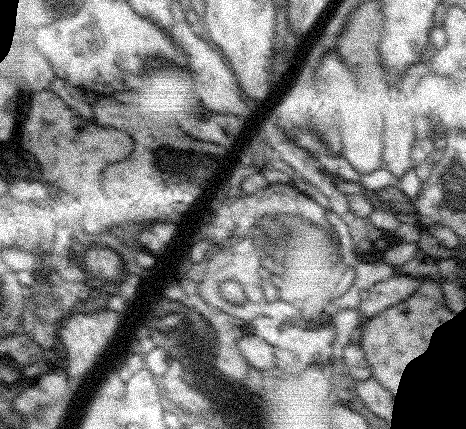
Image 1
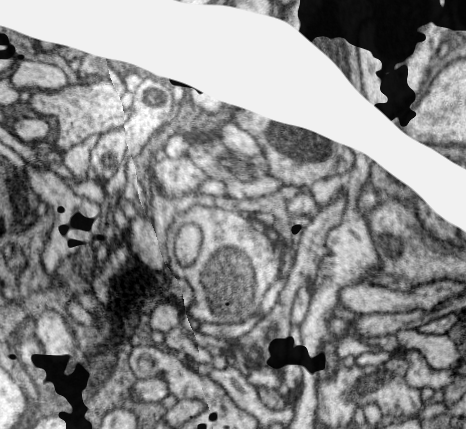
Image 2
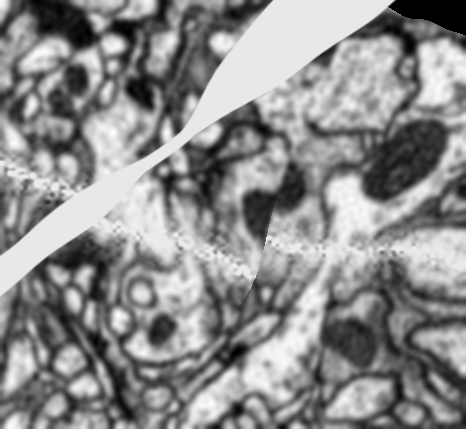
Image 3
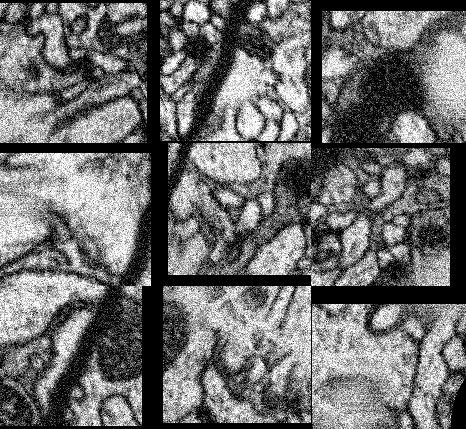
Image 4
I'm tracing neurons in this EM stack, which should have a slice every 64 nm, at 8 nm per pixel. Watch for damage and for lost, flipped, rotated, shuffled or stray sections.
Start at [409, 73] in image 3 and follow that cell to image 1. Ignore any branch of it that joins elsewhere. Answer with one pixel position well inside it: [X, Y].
[73, 96]

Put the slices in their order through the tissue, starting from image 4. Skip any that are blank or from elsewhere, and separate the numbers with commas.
4, 1, 2, 3

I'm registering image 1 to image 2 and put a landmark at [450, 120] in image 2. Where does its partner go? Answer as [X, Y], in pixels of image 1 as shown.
[248, 35]

